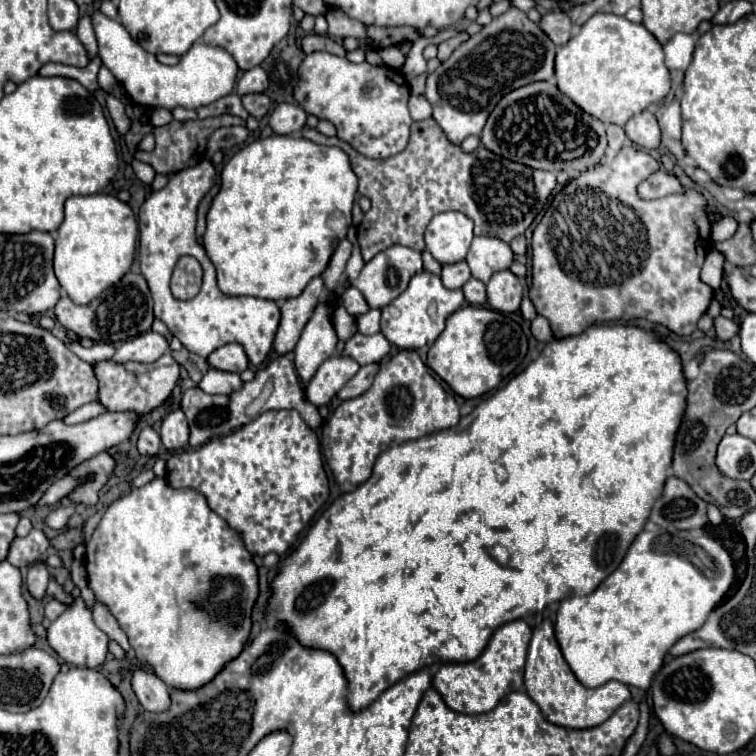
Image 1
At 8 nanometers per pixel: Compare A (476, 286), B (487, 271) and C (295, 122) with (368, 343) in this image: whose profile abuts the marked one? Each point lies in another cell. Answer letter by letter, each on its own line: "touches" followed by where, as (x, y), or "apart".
A: apart
B: apart
C: apart

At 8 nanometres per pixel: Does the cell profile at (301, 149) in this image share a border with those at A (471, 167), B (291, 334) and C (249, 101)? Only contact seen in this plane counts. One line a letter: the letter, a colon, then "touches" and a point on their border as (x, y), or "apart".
A: touches (342, 149)
B: touches (300, 292)
C: apart

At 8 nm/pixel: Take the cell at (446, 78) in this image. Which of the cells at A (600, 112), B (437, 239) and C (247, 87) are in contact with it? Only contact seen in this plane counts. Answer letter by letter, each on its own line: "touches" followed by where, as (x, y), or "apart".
A: touches (553, 62)
B: apart
C: apart

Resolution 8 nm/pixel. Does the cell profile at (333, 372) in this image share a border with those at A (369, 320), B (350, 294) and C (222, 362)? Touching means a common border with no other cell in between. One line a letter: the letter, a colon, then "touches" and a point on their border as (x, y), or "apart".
A: apart
B: apart
C: apart

